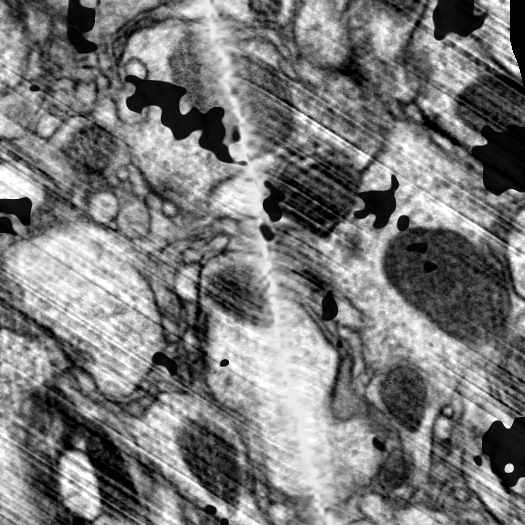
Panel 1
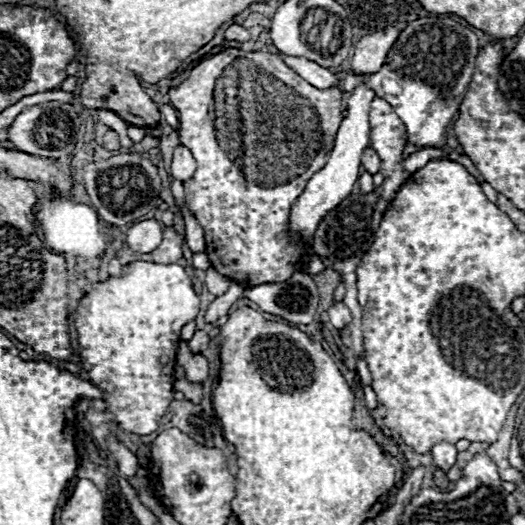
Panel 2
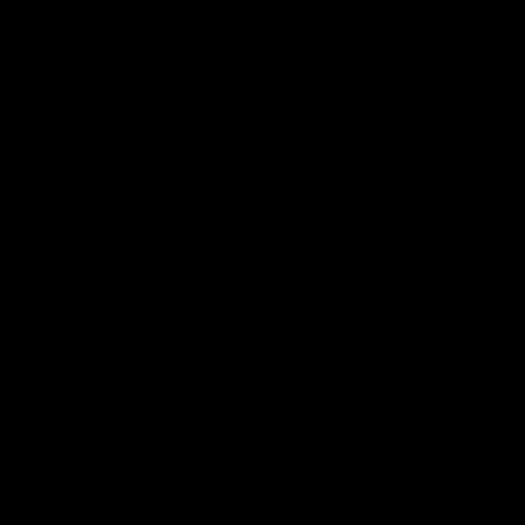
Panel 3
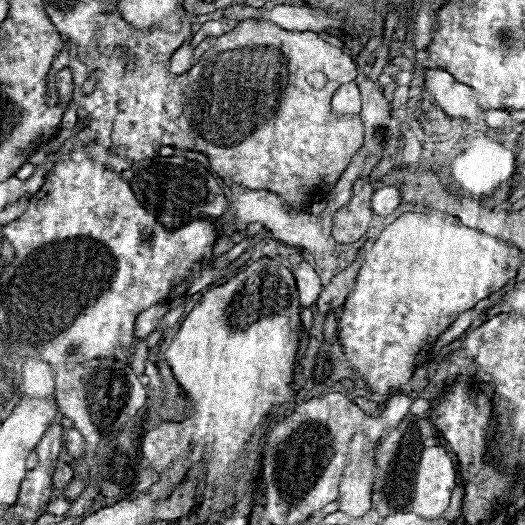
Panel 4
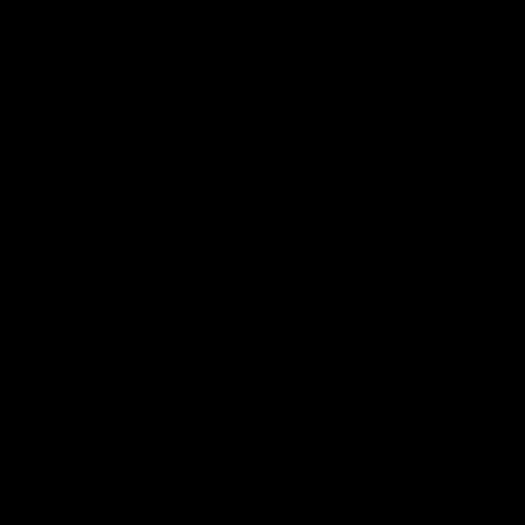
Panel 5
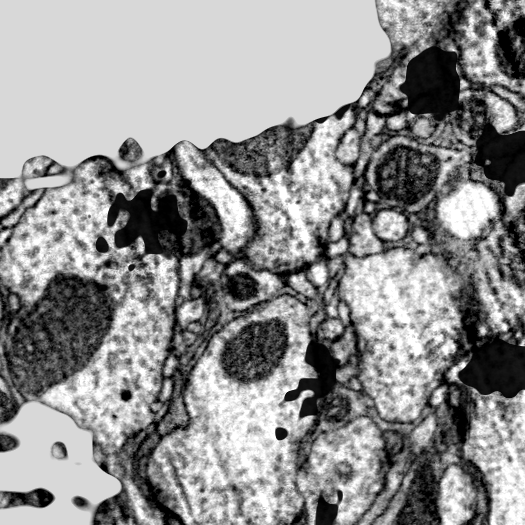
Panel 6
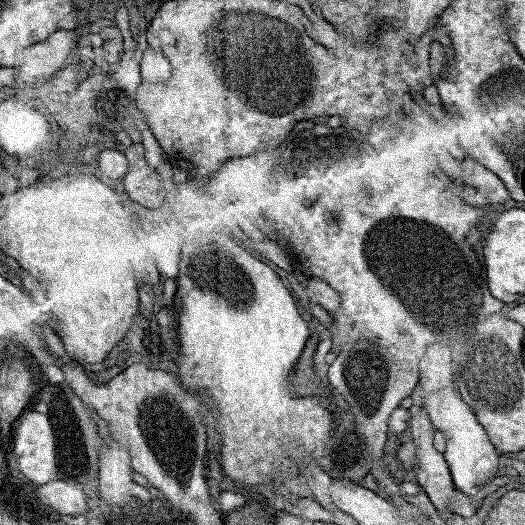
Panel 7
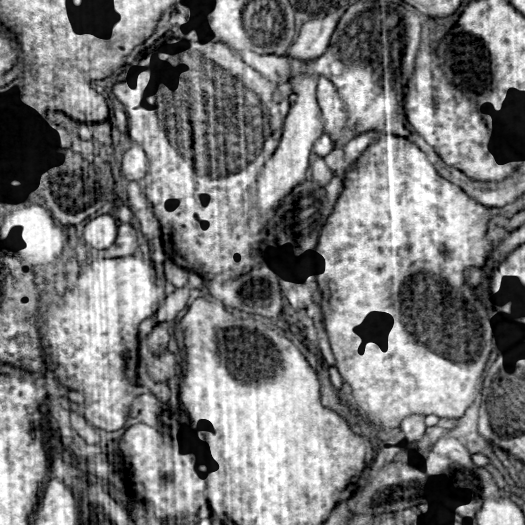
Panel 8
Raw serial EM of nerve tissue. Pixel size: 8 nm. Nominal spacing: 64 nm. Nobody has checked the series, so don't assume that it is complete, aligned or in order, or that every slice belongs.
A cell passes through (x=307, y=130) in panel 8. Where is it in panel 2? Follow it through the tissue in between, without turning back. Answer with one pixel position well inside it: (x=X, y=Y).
(x=326, y=189)

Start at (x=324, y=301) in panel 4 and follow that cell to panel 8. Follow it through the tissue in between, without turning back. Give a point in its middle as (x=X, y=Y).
(x=160, y=370)

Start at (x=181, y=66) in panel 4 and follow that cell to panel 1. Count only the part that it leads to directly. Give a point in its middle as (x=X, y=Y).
(x=313, y=75)

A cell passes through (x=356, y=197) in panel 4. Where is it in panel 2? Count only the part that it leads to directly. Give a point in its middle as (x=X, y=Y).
(x=168, y=251)

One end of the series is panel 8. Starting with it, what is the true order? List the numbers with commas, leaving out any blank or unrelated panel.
8, 2, 6, 1, 7, 4

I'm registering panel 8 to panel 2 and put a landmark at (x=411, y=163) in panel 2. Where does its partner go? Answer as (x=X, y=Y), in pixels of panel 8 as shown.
(x=361, y=143)

